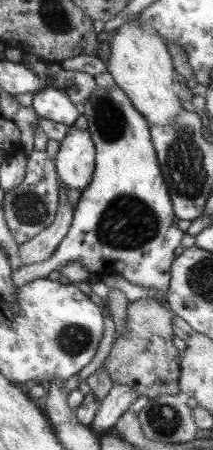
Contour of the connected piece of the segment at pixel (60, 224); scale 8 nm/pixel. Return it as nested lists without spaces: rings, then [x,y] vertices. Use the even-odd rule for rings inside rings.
[[[58,181],[59,204],[53,222],[37,233],[31,240],[19,244],[19,261],[24,265],[33,265],[45,261],[63,240],[72,221],[72,210],[67,204],[66,188]]]

